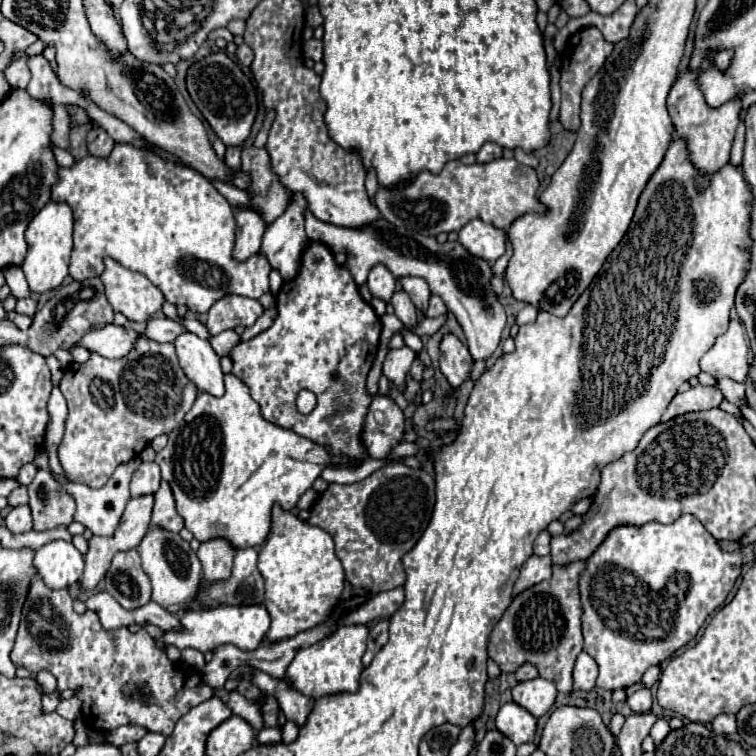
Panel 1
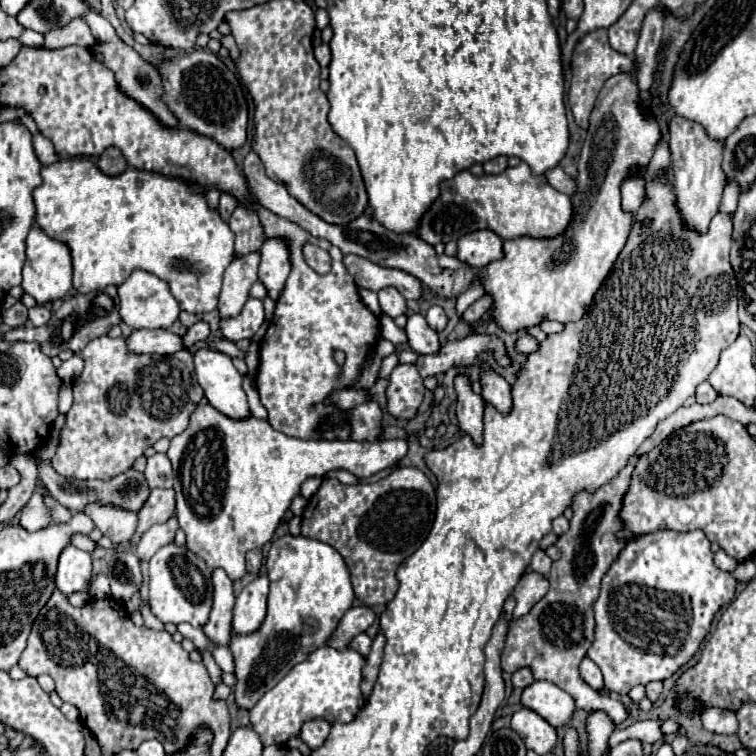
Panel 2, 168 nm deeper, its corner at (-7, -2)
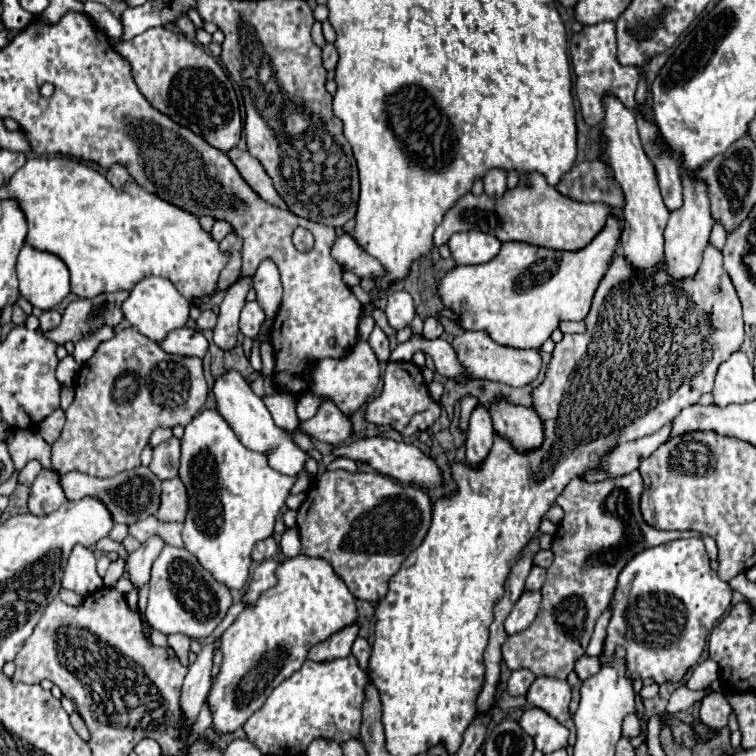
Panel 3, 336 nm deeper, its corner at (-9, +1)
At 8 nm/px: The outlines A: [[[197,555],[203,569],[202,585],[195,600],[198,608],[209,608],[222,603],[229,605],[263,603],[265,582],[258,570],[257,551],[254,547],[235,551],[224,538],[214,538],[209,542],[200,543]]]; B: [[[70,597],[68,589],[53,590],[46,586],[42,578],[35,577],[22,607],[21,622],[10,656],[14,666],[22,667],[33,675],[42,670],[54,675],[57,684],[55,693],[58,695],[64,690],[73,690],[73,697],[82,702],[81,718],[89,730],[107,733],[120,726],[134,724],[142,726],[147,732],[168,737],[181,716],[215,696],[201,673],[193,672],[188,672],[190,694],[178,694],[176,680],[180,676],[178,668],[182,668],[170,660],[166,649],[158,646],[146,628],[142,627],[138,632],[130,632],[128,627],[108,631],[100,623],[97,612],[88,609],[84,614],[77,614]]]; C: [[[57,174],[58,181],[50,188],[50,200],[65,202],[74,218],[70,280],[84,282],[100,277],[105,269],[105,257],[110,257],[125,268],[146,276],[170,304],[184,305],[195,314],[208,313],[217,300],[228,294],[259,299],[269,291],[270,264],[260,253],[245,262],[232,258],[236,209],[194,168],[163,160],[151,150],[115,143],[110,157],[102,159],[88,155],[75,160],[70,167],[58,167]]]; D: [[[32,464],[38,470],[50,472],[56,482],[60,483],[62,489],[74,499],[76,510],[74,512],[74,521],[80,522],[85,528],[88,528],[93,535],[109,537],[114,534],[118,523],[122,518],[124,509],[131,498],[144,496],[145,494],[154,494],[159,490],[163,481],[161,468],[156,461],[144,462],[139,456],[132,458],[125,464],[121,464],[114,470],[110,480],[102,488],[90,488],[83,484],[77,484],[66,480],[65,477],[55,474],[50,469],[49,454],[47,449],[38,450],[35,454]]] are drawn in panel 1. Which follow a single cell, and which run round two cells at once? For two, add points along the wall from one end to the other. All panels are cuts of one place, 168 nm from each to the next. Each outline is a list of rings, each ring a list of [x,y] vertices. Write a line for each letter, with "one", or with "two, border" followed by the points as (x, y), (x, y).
A: two, border (236, 551), (227, 579), (218, 580), (207, 585), (202, 584)
B: one
C: one
D: two, border (141, 461), (129, 481), (128, 489), (131, 497)

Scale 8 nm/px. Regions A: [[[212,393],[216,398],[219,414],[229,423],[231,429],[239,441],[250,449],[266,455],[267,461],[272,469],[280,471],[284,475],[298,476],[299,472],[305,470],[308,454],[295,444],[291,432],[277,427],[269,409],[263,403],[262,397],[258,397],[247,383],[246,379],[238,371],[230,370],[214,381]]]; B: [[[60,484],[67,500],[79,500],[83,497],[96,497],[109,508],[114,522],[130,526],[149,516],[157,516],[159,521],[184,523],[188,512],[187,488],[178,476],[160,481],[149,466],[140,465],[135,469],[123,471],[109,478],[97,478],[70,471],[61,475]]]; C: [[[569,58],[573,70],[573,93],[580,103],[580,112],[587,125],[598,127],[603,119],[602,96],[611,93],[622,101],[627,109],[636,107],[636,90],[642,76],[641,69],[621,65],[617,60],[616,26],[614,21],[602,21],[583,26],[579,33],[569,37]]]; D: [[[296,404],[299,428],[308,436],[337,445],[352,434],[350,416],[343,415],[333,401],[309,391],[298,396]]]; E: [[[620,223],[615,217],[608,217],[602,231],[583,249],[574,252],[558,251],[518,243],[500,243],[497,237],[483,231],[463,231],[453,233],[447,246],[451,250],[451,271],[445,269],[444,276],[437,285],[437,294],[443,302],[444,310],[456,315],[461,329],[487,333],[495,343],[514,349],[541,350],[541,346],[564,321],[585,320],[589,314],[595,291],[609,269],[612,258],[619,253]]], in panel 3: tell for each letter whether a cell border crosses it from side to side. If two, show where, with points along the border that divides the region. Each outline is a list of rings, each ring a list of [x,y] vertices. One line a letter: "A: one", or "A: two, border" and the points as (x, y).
A: one
B: two, border (162, 482), (160, 502), (155, 513), (156, 515)
C: one
D: two, border (324, 398), (316, 408), (314, 415), (310, 419), (300, 422)
E: two, border (502, 244), (498, 252), (485, 262), (453, 265)

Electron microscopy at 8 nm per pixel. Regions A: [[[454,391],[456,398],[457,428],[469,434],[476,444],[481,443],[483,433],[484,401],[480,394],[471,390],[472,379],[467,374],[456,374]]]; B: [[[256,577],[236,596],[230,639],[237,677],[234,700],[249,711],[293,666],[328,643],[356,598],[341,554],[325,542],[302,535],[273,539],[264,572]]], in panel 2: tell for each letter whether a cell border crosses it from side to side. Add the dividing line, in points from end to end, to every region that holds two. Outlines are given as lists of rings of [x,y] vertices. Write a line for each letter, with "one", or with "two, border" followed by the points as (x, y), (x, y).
A: one
B: two, border (264, 570), (269, 580), (266, 615), (255, 631), (245, 635), (232, 635)

